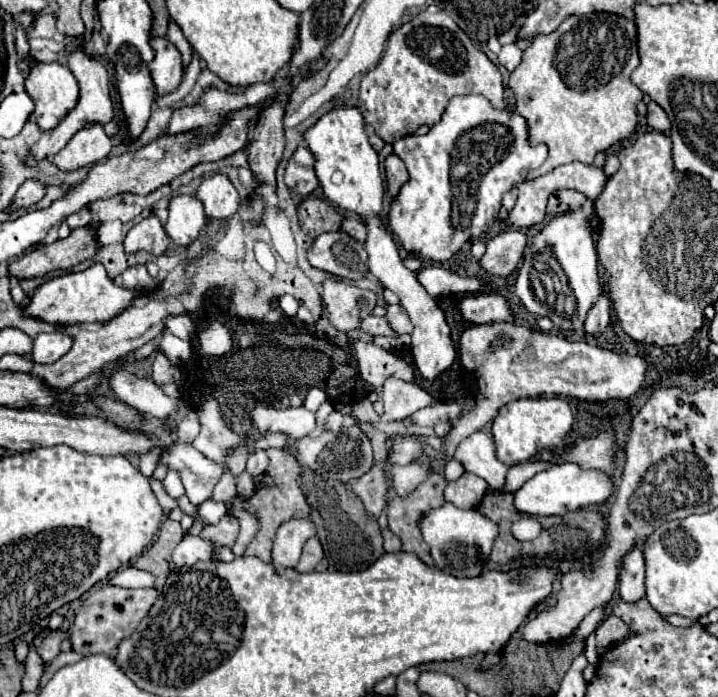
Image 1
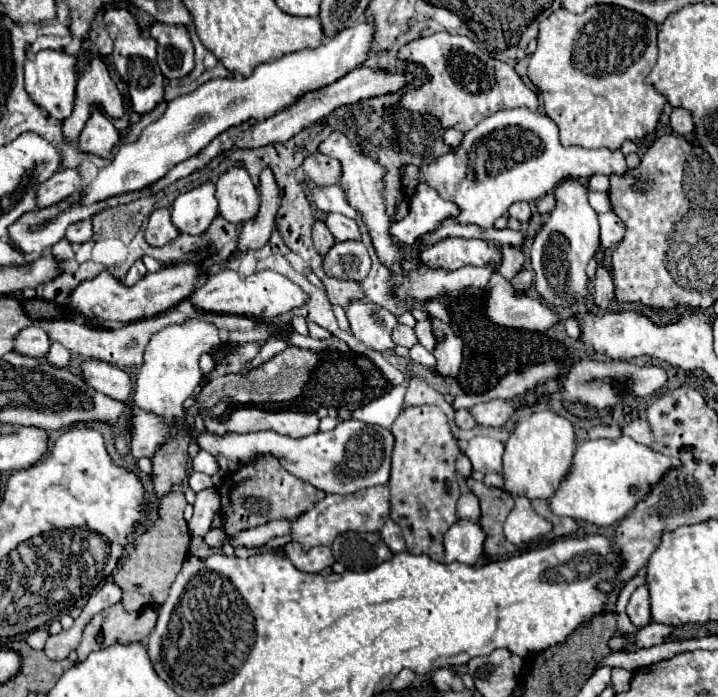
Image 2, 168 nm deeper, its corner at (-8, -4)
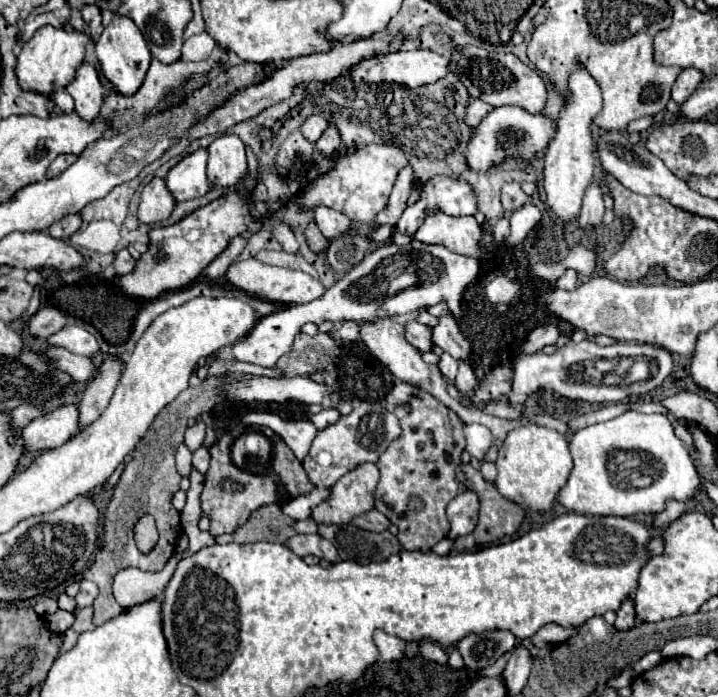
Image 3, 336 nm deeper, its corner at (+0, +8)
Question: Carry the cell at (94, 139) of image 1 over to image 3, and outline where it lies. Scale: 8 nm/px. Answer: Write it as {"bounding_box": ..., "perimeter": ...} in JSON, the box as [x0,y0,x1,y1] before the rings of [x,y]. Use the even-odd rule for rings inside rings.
{"bounding_box":[66,60,104,120],"perimeter":[[[90,60],[78,68],[76,80],[66,86],[66,92],[74,98],[76,112],[80,112],[84,120],[94,120],[98,116],[104,98],[104,86],[100,82],[96,66]]]}

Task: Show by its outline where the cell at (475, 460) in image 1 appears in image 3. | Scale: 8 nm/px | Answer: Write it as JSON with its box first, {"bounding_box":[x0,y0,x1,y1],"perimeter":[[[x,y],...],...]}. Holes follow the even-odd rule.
{"bounding_box":[464,424,492,460],"perimeter":[[[468,424],[464,428],[466,434],[466,452],[478,460],[482,460],[492,446],[492,434],[486,426],[480,424]]]}

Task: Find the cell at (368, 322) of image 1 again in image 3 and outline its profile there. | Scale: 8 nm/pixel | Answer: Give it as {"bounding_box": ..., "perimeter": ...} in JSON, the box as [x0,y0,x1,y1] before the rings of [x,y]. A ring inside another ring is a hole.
{"bounding_box":[404,322,434,352],"perimeter":[[[408,322],[404,328],[406,328],[406,336],[408,336],[410,344],[420,348],[422,352],[432,352],[434,342],[432,342],[432,328],[430,326],[424,326],[420,322]]]}

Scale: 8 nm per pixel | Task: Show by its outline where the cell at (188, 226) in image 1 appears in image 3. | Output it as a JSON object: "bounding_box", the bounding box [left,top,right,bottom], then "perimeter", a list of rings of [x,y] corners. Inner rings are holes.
{"bounding_box":[166,148,208,202],"perimeter":[[[200,148],[184,156],[174,168],[170,168],[166,184],[174,194],[176,202],[184,202],[192,196],[204,196],[204,192],[208,192],[206,160],[208,160],[208,150]]]}

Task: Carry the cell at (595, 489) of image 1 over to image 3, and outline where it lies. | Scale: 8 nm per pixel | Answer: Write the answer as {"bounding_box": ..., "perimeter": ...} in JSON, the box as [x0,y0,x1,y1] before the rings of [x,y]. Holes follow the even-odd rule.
{"bounding_box":[558,410,700,516],"perimeter":[[[630,410],[614,420],[582,428],[570,438],[570,454],[574,458],[574,468],[568,484],[558,494],[558,502],[576,514],[654,516],[666,508],[668,500],[686,502],[694,498],[696,490],[700,488],[700,476],[690,458],[690,450],[674,434],[674,426],[664,414],[640,414]]]}

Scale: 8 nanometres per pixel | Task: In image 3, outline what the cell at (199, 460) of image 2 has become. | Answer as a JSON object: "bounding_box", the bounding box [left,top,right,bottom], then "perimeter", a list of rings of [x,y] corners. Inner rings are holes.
{"bounding_box":[240,412,318,462],"perimeter":[[[248,412],[242,416],[240,422],[272,428],[282,436],[282,440],[288,444],[288,448],[300,462],[308,456],[310,444],[318,432],[310,420],[282,420],[278,414],[270,412]]]}

